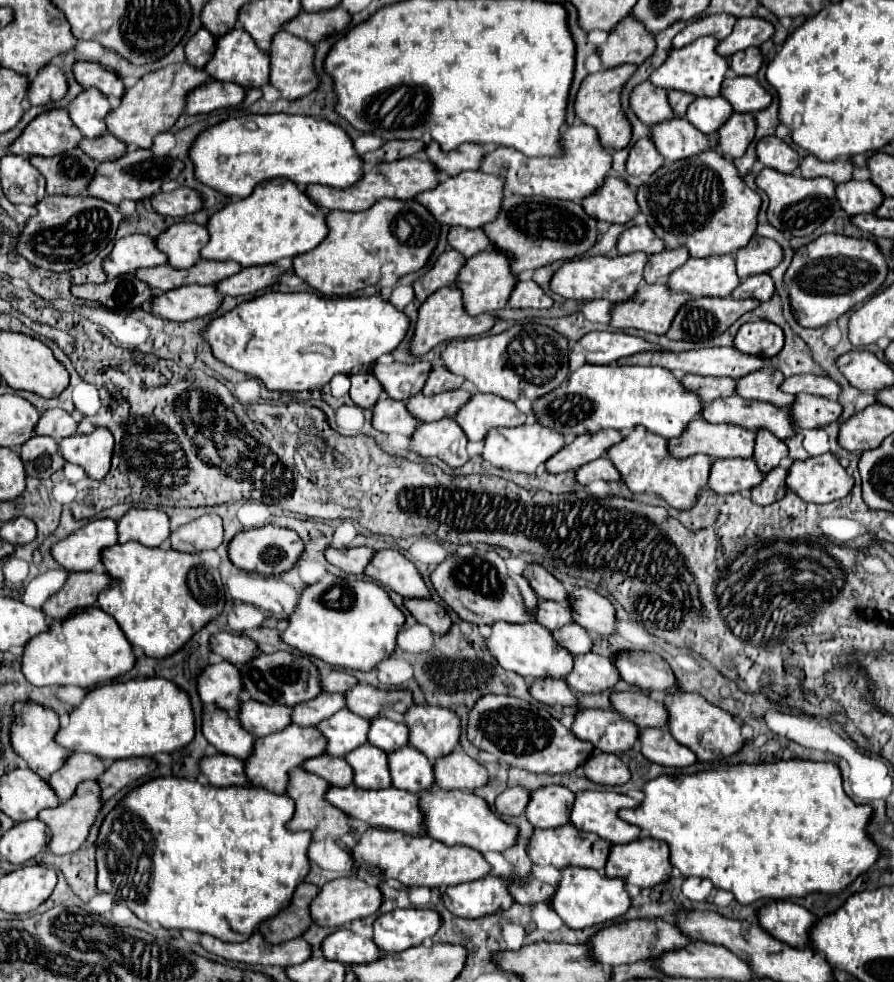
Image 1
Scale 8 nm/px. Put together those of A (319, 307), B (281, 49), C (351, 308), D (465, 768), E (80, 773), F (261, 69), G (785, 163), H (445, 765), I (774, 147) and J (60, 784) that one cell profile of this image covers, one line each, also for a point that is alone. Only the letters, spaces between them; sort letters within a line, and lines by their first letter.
A C
B
D H
E J
F
G I

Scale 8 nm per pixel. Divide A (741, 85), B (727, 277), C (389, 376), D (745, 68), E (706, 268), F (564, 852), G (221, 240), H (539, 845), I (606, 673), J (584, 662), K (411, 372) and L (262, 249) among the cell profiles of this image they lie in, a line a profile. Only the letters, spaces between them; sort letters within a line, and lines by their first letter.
A
B E
C K
D
F H
G L
I J

